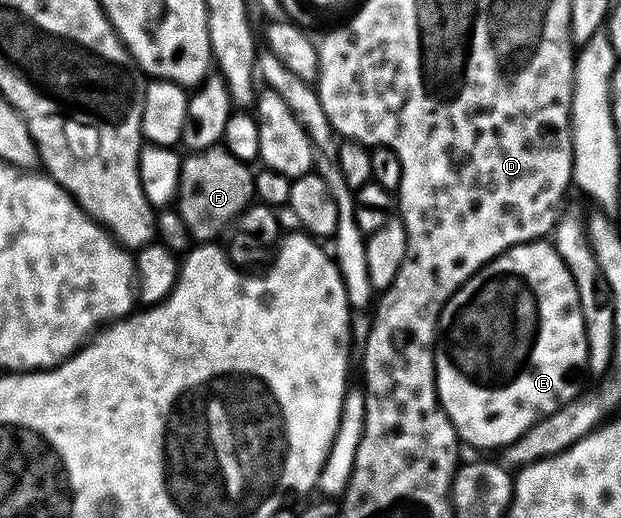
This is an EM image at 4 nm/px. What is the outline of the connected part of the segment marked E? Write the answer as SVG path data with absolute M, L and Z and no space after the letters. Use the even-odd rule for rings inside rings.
M538 240L536 242L524 242L518 246L504 250L499 256L492 258L487 265L479 268L475 276L471 276L455 291L447 300L447 304L441 310L437 321L437 345L435 347L435 368L437 369L437 398L441 401L441 407L447 412L451 424L457 429L458 439L462 443L470 442L473 446L482 446L485 450L504 448L523 432L527 432L540 418L554 414L559 407L572 402L578 397L577 377L587 366L587 336L583 316L579 308L579 296L575 292L575 280L571 280L571 272L563 264L559 252L549 240Z

